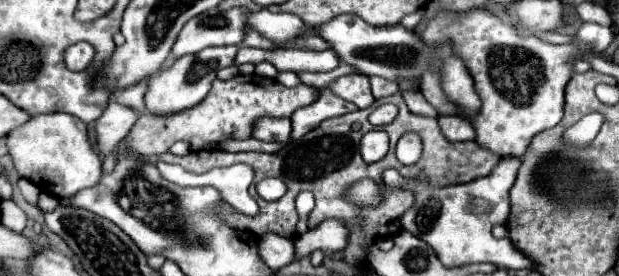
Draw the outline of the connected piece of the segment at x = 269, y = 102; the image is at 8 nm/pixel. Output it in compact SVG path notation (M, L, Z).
M256 74L250 76L234 76L230 80L220 80L216 78L212 82L210 94L198 104L198 108L190 108L186 112L180 112L176 116L152 116L152 114L142 114L134 128L128 132L124 138L124 144L134 150L136 154L148 158L148 156L160 156L170 150L170 146L178 140L188 142L194 150L200 150L204 144L220 144L228 138L236 140L246 140L252 138L252 128L260 118L290 118L298 108L310 106L318 100L316 90L298 84L294 88L286 88L278 84L272 78L262 78Z

